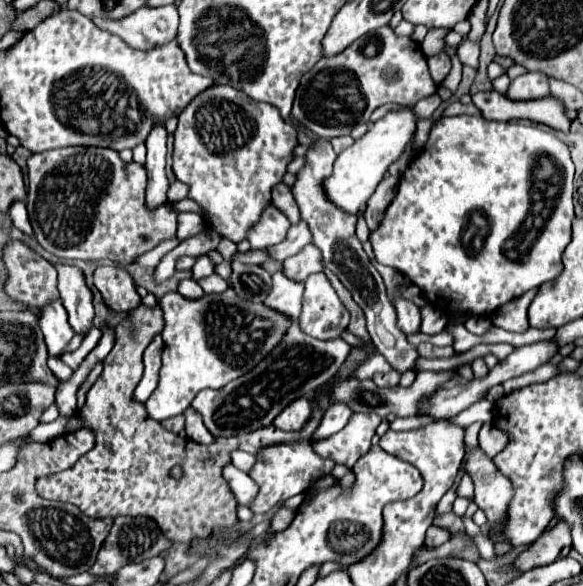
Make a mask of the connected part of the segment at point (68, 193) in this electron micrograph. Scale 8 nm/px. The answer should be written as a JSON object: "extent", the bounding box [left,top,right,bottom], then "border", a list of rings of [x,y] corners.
{"extent":[28,147,176,265],"border":[[[66,147],[48,153],[36,153],[28,159],[28,215],[34,227],[36,241],[52,255],[60,259],[102,261],[110,259],[118,265],[130,265],[142,253],[154,249],[158,241],[172,239],[176,233],[176,217],[170,203],[160,205],[156,211],[148,211],[144,205],[146,169],[138,163],[126,165],[112,149],[98,147]]]}

